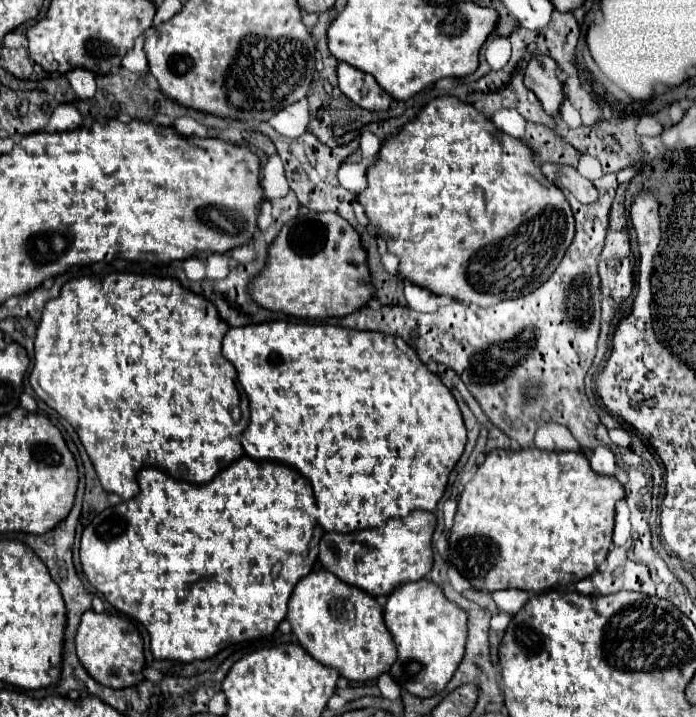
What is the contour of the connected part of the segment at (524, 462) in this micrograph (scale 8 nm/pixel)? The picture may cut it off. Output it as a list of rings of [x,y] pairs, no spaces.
[[[491,450],[477,474],[463,488],[453,528],[449,534],[449,564],[469,580],[475,590],[525,590],[541,592],[555,584],[573,584],[591,576],[605,560],[615,518],[615,502],[623,498],[623,486],[613,476],[599,476],[591,470],[581,452]]]

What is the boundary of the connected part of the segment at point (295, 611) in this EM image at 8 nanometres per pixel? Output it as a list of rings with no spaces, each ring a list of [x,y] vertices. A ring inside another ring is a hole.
[[[327,570],[307,574],[289,598],[287,620],[297,644],[323,666],[335,668],[349,682],[369,682],[385,674],[397,658],[393,638],[383,622],[383,608],[367,592],[349,586]]]

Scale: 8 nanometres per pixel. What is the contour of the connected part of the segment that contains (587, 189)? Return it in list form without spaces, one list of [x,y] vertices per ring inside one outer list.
[[[559,164],[557,172],[555,172],[555,182],[563,184],[583,204],[591,204],[597,200],[597,190],[595,190],[593,182],[583,178],[573,166]]]

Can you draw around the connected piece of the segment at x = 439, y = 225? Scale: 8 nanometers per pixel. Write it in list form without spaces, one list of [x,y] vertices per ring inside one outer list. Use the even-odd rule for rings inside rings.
[[[443,96],[443,98],[431,100],[417,114],[415,120],[407,122],[401,132],[397,132],[395,136],[391,136],[387,142],[381,144],[377,160],[367,168],[367,188],[357,194],[357,202],[365,208],[365,214],[371,220],[371,226],[375,228],[377,236],[387,240],[387,252],[391,252],[399,258],[397,274],[403,280],[409,280],[411,284],[421,286],[421,288],[425,288],[433,294],[451,296],[459,302],[475,304],[475,306],[481,306],[481,308],[493,306],[493,304],[503,302],[503,300],[525,296],[525,294],[533,292],[535,288],[539,288],[555,272],[557,264],[561,262],[561,258],[563,258],[563,254],[565,254],[565,250],[571,244],[573,234],[575,234],[575,222],[573,222],[573,214],[571,214],[567,198],[563,196],[563,192],[555,184],[547,182],[547,178],[535,166],[529,146],[523,144],[521,140],[513,138],[513,136],[501,134],[485,114],[481,114],[471,104],[461,102],[453,96]]]

